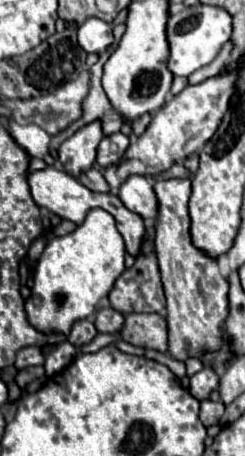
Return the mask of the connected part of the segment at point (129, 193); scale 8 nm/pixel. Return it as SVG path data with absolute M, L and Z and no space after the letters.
M131 175L119 187L119 199L127 209L139 213L143 219L157 219L157 197L145 177Z

